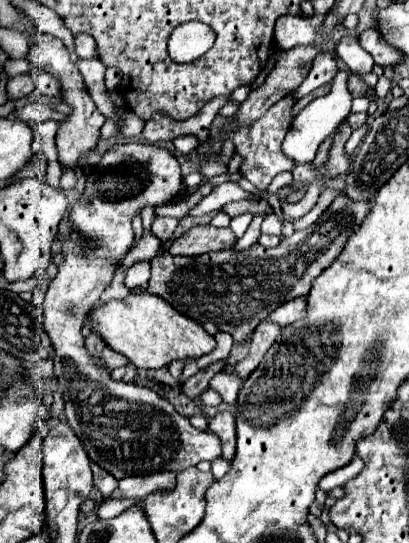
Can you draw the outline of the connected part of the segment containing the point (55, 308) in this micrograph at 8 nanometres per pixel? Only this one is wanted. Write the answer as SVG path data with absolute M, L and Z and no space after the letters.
M124 144L114 146L108 150L94 172L86 180L86 190L82 198L76 202L70 220L72 224L92 240L90 248L84 254L76 254L72 242L66 242L66 260L58 268L56 278L50 282L50 288L46 292L46 300L42 304L44 310L44 330L48 332L52 346L54 346L54 374L62 384L64 392L64 414L70 424L70 428L76 432L76 436L82 440L88 458L108 470L114 478L122 480L130 476L132 470L126 466L166 466L166 470L180 470L180 454L182 454L182 470L188 466L196 466L202 460L214 460L220 456L220 440L212 432L202 432L190 424L186 416L176 412L176 408L162 396L158 396L154 390L126 384L122 380L114 380L110 376L110 370L104 368L104 362L94 358L86 346L82 336L82 326L86 316L96 308L96 302L108 282L112 280L112 274L118 266L118 262L126 256L126 252L132 246L134 230L132 230L132 216L136 216L146 206L160 206L170 202L176 194L182 194L182 178L180 178L180 164L176 158L160 148L160 146L146 146L146 144Z

